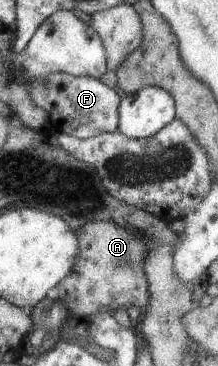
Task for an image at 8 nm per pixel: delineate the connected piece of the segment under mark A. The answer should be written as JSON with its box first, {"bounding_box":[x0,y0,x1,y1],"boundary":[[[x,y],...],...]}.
{"bounding_box":[50,221,149,319],"boundary":[[[110,221],[87,222],[73,233],[77,236],[77,258],[69,274],[50,290],[52,298],[60,301],[74,318],[83,319],[93,312],[147,306],[149,292],[143,264],[149,241],[145,233]]]}

